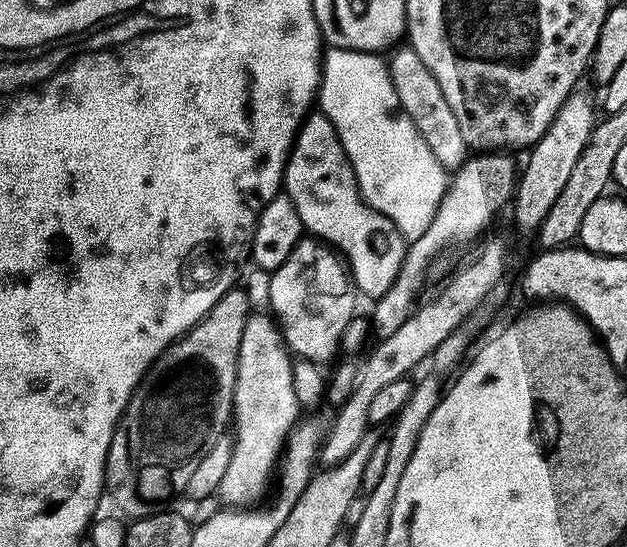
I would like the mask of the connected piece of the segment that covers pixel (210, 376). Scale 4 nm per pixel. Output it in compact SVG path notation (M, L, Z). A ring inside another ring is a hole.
M234 286L204 315L200 323L184 333L148 367L148 373L144 375L144 379L136 387L135 394L130 398L124 417L116 425L116 433L110 442L108 461L104 464L107 495L112 495L113 502L121 508L119 511L125 517L139 518L165 511L167 504L164 503L185 491L198 462L213 449L214 442L225 435L227 428L224 427L227 424L229 427L233 419L232 399L236 385L236 363L242 332L249 315L247 294L240 286Z

